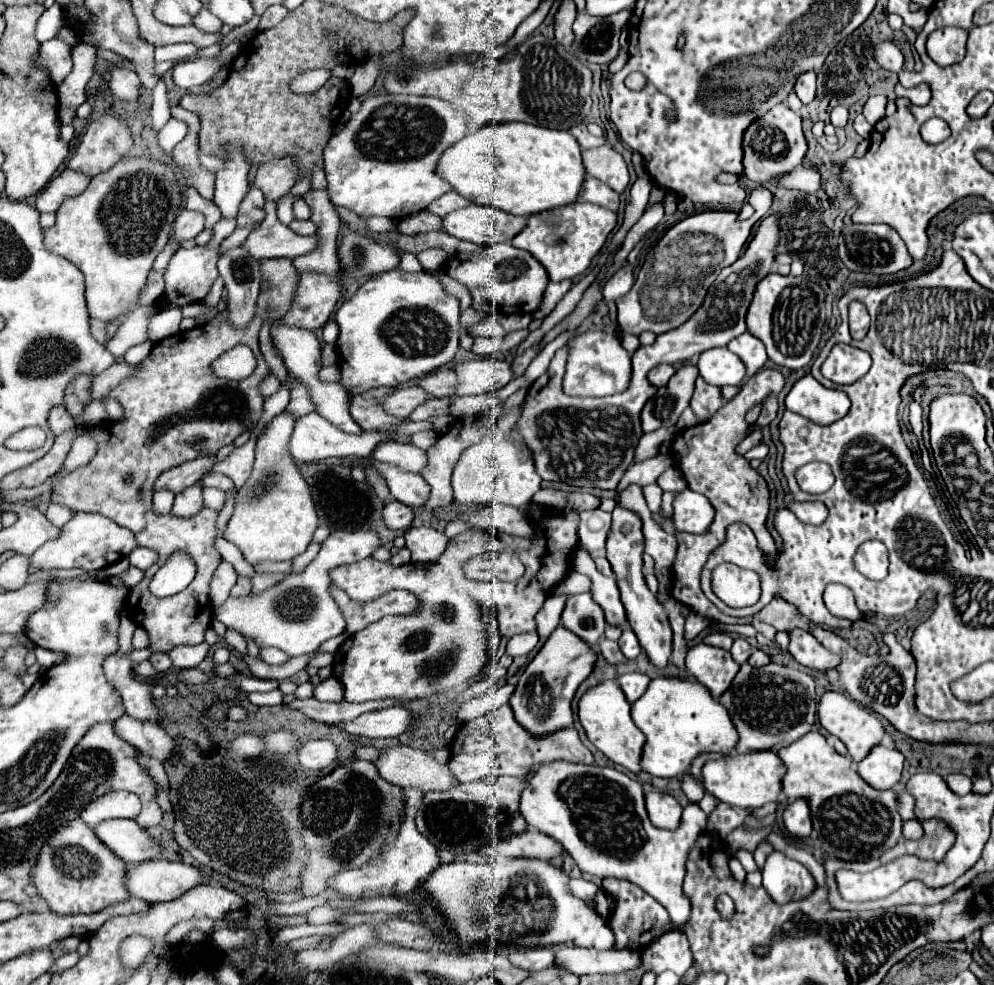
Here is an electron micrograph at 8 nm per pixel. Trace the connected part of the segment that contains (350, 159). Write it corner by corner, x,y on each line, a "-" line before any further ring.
375,95
367,97
361,111
343,131
327,143
325,177
331,201
357,215
383,215
403,219
427,209
431,201
447,193
451,185
437,173
437,163
447,147
469,131
465,113
435,97

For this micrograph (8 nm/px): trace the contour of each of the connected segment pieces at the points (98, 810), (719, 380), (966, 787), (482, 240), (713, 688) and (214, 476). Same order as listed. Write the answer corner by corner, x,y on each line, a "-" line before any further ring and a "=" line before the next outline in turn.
113,791
113,793
107,793
107,795
91,801
89,805
85,805
81,819
89,825
97,825
99,821
117,819
117,817
135,819
139,815
139,811
141,811
141,801
135,793
=
717,347
701,353
697,361
697,369
707,383
717,387
741,385
747,373
747,367
743,367
743,361
727,347
=
951,773
951,775
947,775
945,783
947,783
947,787
949,787
955,795
967,795
967,793
971,791
971,785
973,785
973,781
971,781
969,777
961,775
961,773
=
471,203
465,209
453,211
443,219
449,235
477,245
497,245
513,241
513,237
527,225
525,217
505,213
497,207
=
699,643
693,649
689,649
685,665
689,673
711,691
715,699
719,699
729,689
735,673
741,667
739,663
735,663
729,651
705,643
=
210,473
205,475
202,479
205,487
214,487
223,492
228,492
234,487
231,479
220,473

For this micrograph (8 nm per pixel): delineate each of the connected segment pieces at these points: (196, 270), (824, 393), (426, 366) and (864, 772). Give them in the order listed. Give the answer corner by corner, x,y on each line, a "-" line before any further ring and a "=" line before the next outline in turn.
221,217
221,219
215,223
215,227
213,227
213,237
209,239
207,245
195,247
195,249
183,249
183,247
179,247
179,251
173,253
173,257
171,257
171,261
169,261
165,273
163,273
165,291
163,291
161,299
155,301
155,313
167,311
167,309
173,309
173,307
181,309
181,307
185,307
185,305
191,305
191,303
201,301
201,299
209,293
213,281
219,277
217,267
215,267
217,257
219,257
219,245
221,245
221,241
223,241
225,237
229,237
229,235
233,233
233,229
235,229
235,219
225,219
225,217
=
805,375
789,391
785,405
817,425
831,425
849,413
851,401
843,391
827,389
813,375
=
393,269
371,277
355,291
351,299
347,299
339,307
339,311
335,313
335,321
339,325
337,353
341,385
351,395
359,395
381,385
397,387
417,381
451,363
459,347
459,301
447,295
443,285
427,271
405,273
401,269
=
879,743
863,761
859,761
857,771
875,789
893,789
901,779
903,761
905,757
901,751

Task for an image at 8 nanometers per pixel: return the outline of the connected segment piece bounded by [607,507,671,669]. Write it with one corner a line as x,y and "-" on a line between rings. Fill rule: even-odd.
615,507
613,511
613,525
607,539
607,561
613,567
613,573
617,575
617,585
621,591
621,601
627,611
629,625
633,627
635,635
639,637
641,647
645,649
647,657
653,665
665,667
671,655
671,625
667,619
667,613
663,605
659,603
657,595
649,591
645,577
643,577
643,549
645,549
645,537
643,537
643,521
635,511

